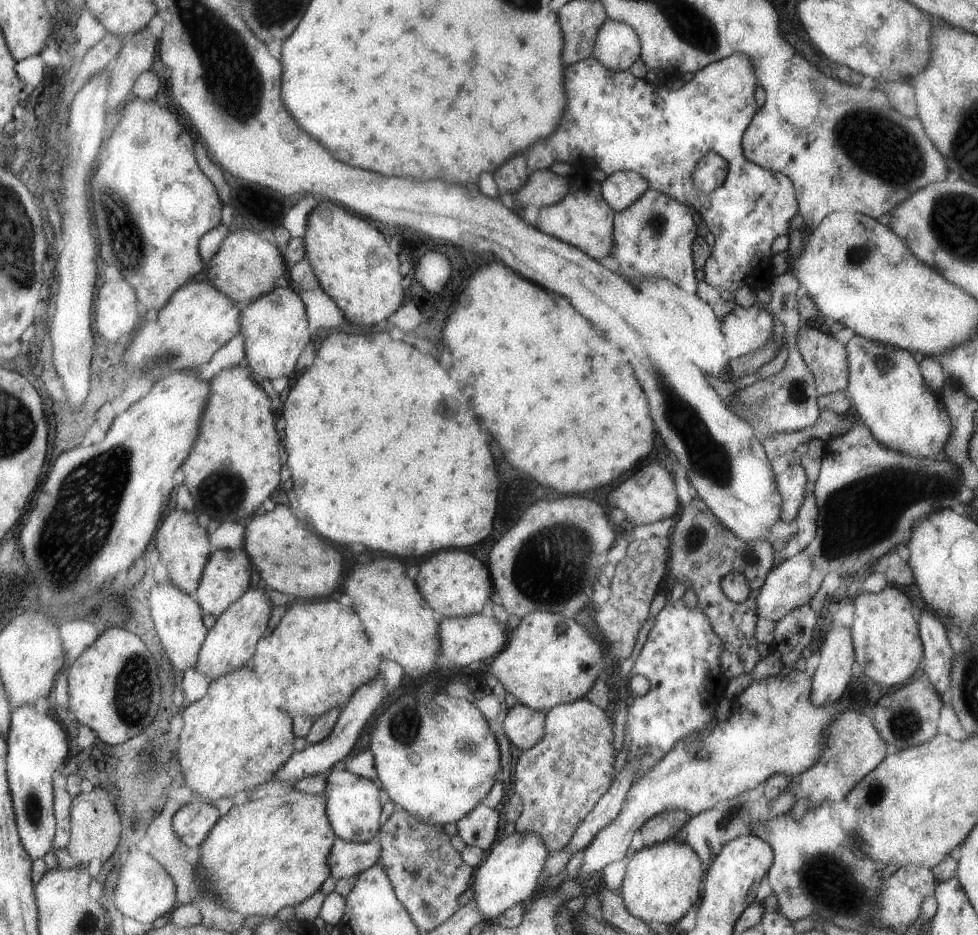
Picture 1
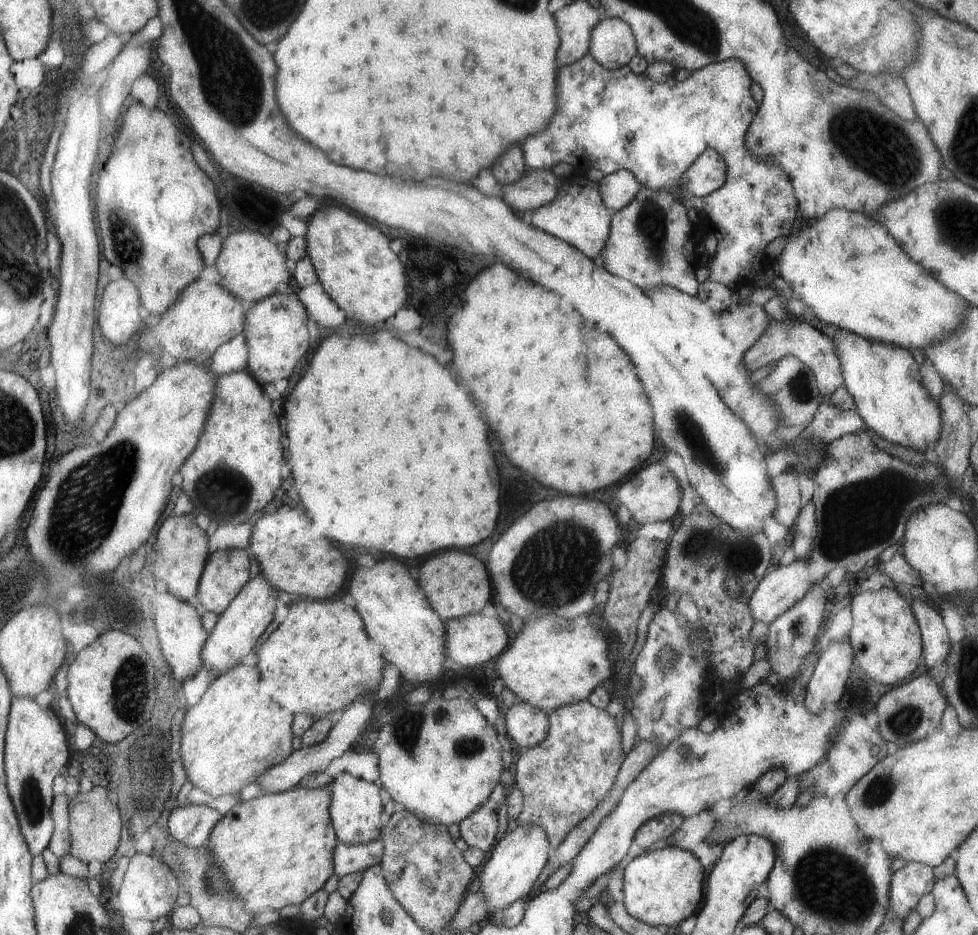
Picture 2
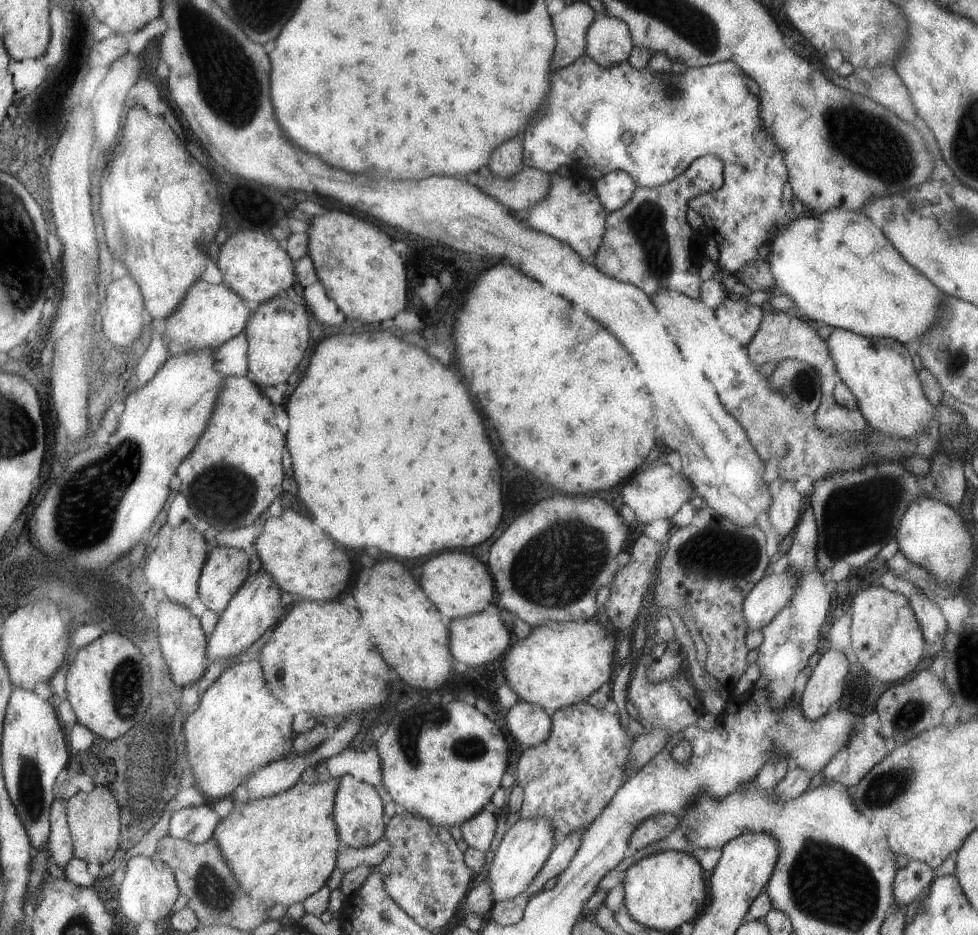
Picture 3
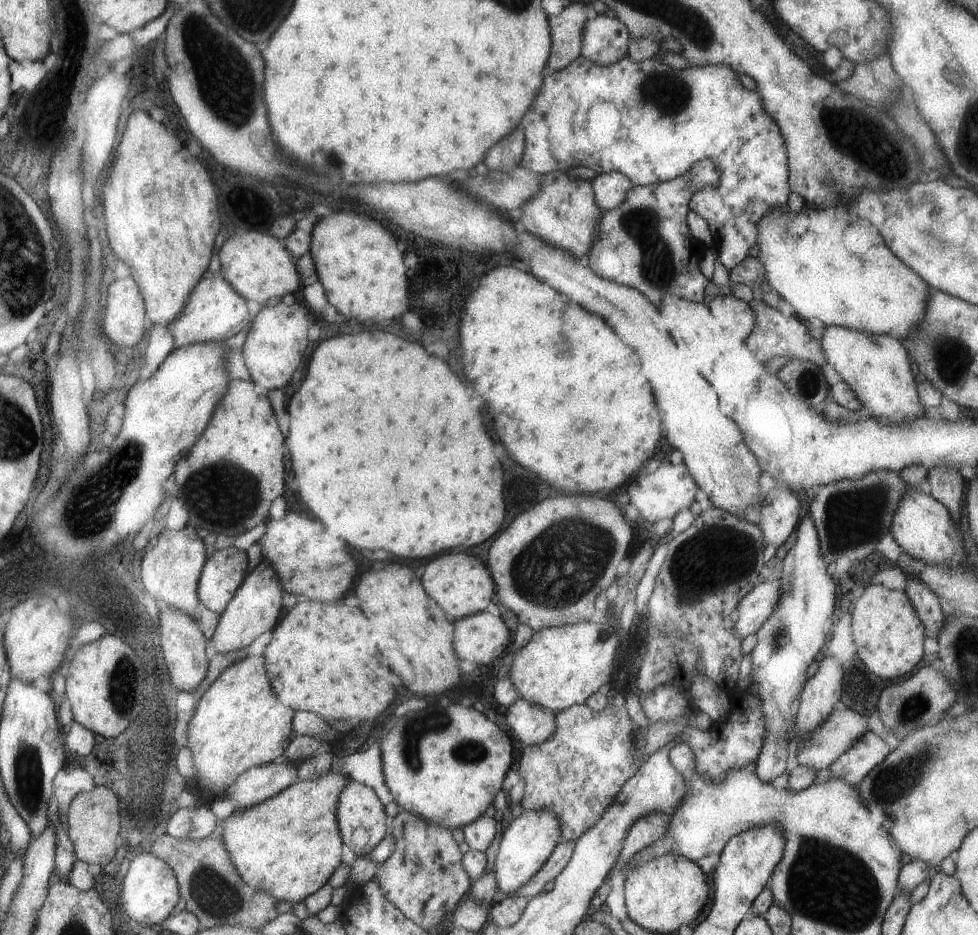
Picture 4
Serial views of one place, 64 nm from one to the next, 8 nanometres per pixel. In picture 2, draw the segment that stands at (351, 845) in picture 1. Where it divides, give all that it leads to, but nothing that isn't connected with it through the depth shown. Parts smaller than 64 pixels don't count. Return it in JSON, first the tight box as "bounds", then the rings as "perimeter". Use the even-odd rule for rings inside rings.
{"bounds":[335,840,385,878],"perimeter":[[[377,840],[363,846],[351,846],[347,842],[341,842],[335,850],[335,872],[339,878],[367,872],[373,866],[381,866],[385,856],[385,842]]]}

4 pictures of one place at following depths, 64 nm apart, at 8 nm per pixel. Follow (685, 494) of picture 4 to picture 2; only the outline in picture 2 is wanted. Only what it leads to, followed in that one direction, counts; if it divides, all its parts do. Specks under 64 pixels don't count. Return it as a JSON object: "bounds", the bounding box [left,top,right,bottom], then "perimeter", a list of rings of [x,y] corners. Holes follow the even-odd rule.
{"bounds":[617,464,679,524],"perimeter":[[[649,464],[647,468],[641,468],[635,476],[631,476],[619,490],[617,490],[617,502],[621,506],[625,506],[633,520],[637,524],[647,524],[647,522],[655,522],[655,520],[665,520],[665,518],[673,518],[673,514],[679,508],[679,488],[677,486],[677,476],[673,472],[667,470],[667,466],[663,464]]]}

